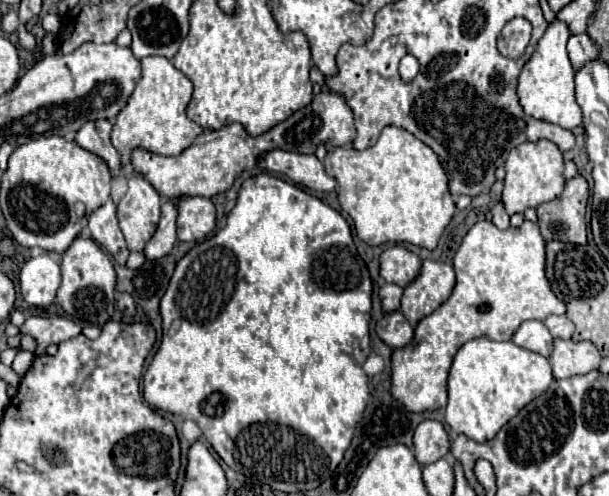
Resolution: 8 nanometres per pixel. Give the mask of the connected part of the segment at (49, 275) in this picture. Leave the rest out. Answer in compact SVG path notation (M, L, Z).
M48 252L28 258L20 270L20 292L30 306L52 304L60 286L60 266Z

